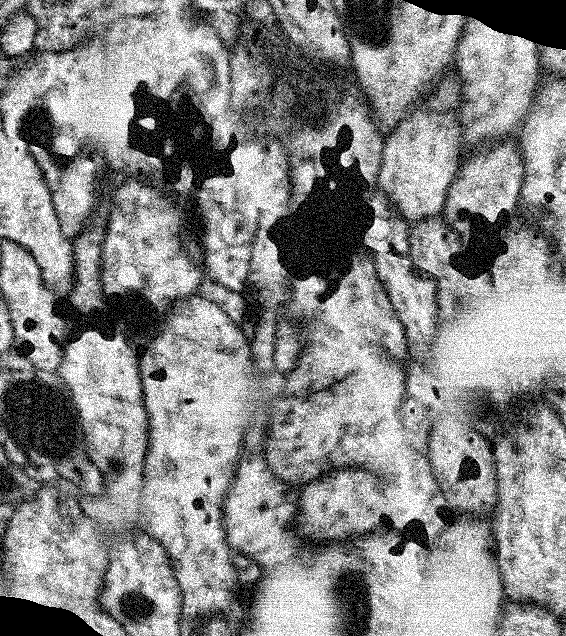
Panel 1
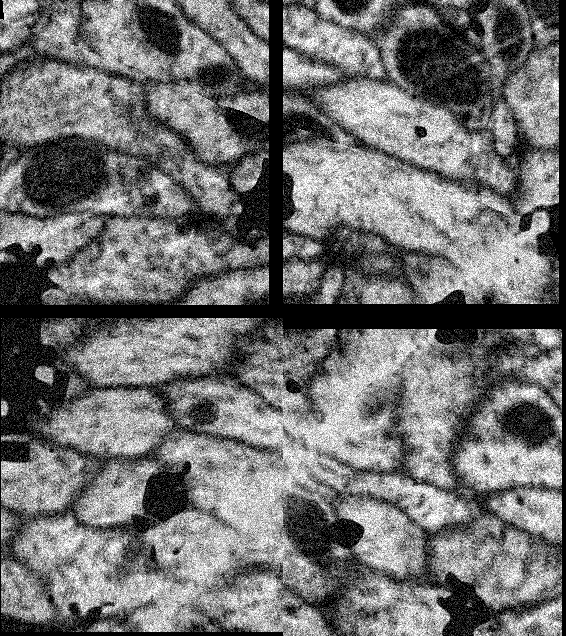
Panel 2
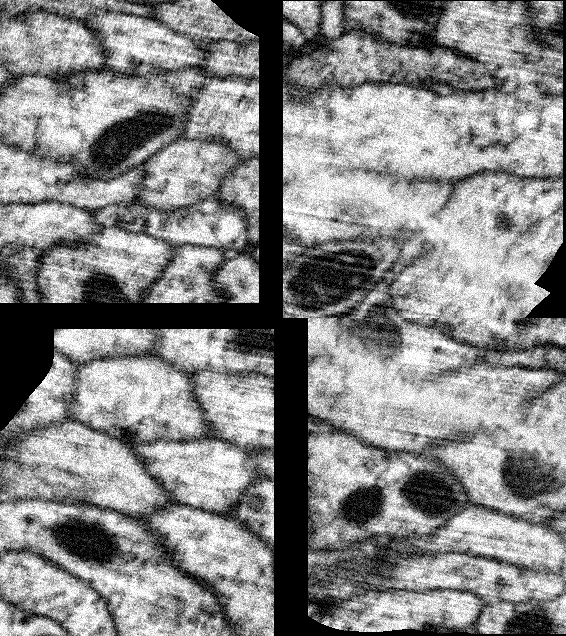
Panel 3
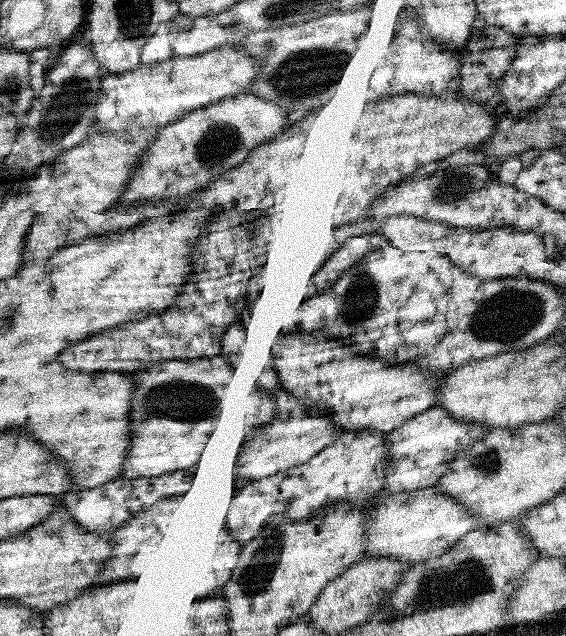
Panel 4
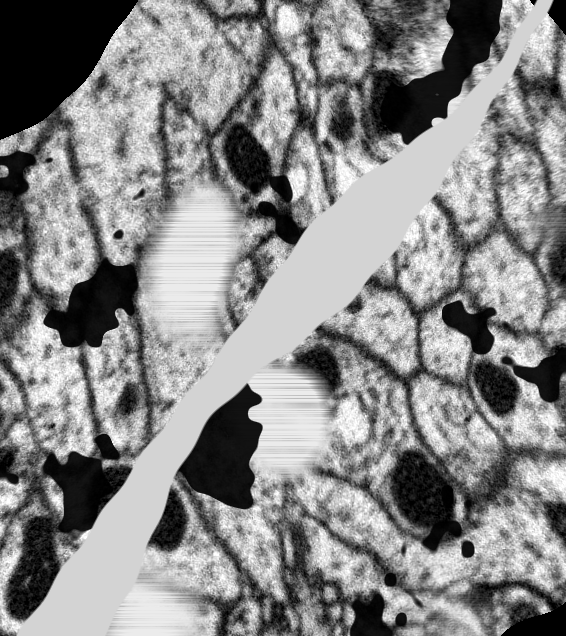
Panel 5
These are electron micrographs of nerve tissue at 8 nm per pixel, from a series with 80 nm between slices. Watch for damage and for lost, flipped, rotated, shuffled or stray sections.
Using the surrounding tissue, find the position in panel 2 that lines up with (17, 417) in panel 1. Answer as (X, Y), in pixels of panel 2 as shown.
(437, 38)

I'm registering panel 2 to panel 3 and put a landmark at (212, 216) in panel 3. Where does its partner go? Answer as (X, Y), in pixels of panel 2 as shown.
(442, 519)

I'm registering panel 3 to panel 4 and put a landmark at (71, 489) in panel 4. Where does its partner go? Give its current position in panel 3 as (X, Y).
(237, 257)

